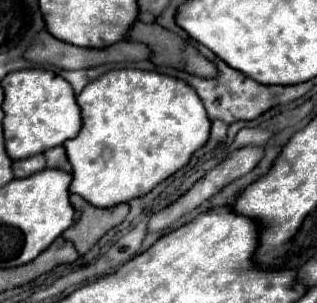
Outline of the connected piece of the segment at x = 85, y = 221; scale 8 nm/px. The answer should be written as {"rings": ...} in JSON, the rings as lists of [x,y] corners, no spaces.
{"rings":[[[70,195],[70,199],[76,209],[76,217],[74,217],[74,225],[64,233],[64,237],[74,243],[80,255],[88,253],[106,231],[120,225],[130,209],[128,203],[110,209],[96,209],[78,195]]]}

